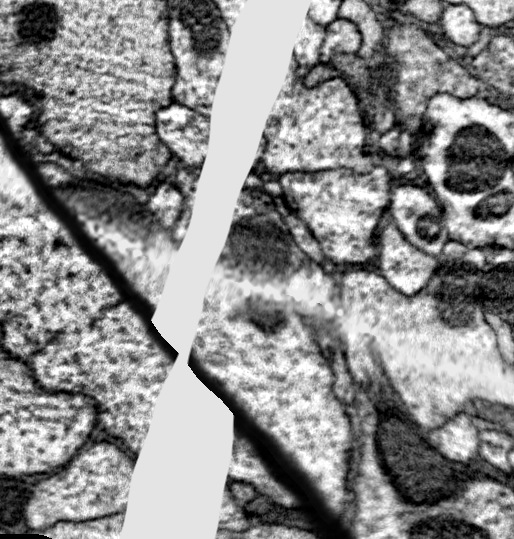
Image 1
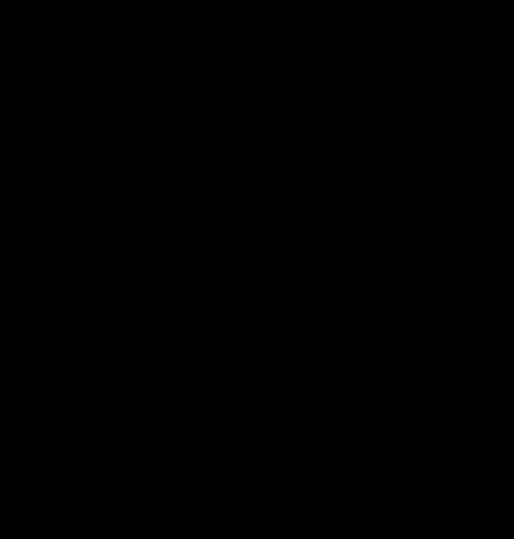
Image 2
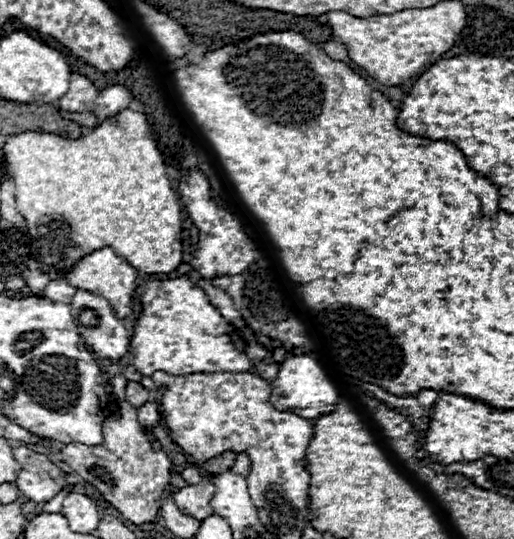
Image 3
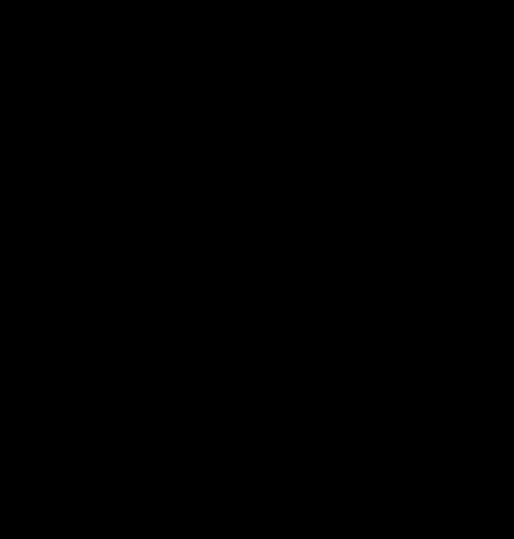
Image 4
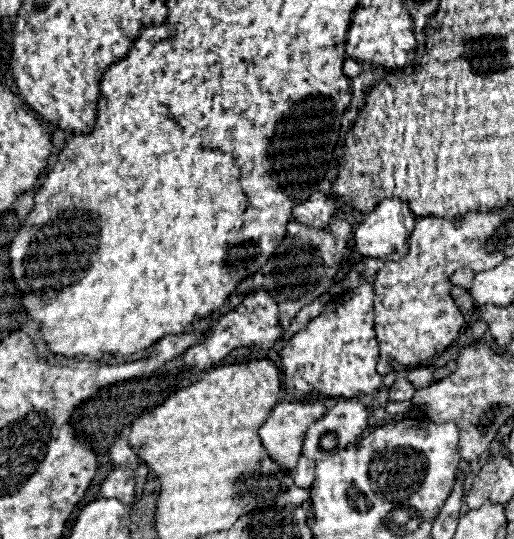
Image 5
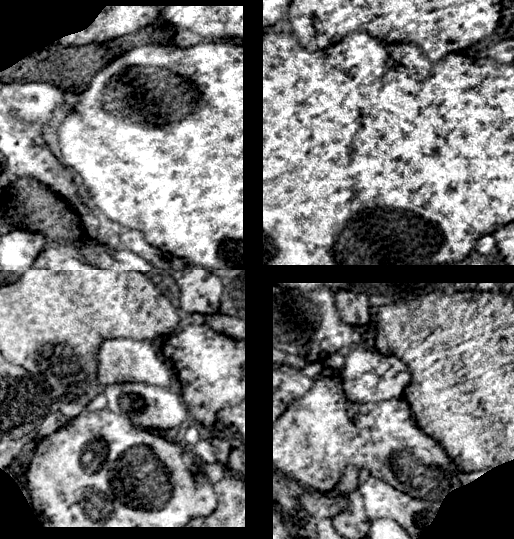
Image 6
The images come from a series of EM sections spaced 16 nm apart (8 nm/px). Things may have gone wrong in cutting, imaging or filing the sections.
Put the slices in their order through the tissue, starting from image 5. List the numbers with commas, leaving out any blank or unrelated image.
5, 3, 1, 6

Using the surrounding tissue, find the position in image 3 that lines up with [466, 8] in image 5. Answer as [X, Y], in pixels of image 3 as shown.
[476, 517]

